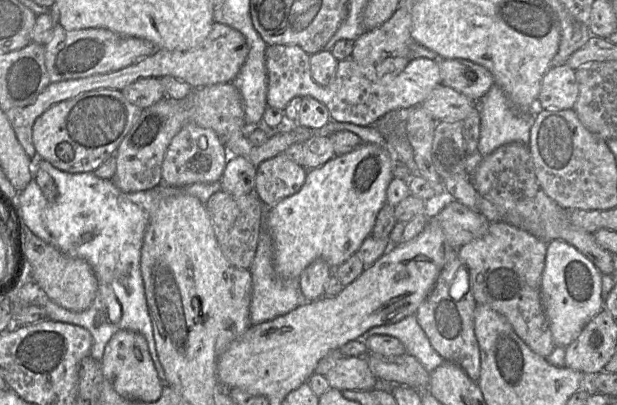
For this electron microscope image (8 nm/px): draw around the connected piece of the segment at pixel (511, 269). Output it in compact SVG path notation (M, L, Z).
M490 222L486 235L458 249L458 255L468 270L471 291L476 302L487 305L504 316L526 345L544 358L548 357L556 347L541 298L546 251L547 243L506 222Z

